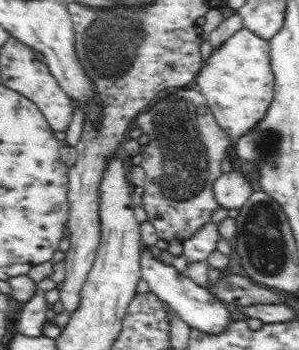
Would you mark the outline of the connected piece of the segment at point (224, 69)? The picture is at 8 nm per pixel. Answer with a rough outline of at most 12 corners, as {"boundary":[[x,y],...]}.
{"boundary":[[249,29],[196,76],[233,143],[273,101],[267,40]]}

